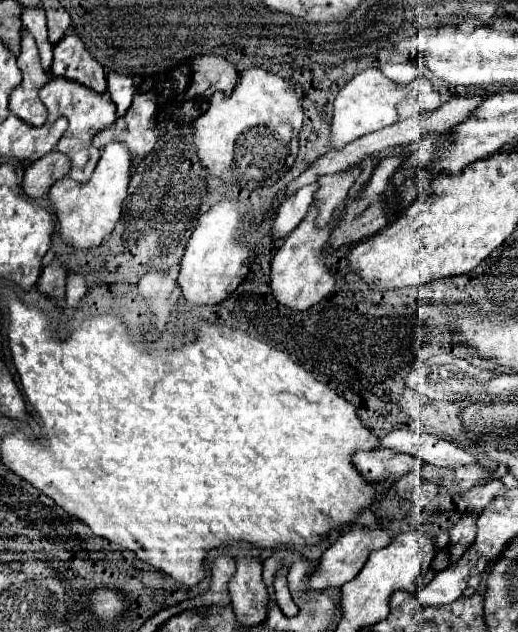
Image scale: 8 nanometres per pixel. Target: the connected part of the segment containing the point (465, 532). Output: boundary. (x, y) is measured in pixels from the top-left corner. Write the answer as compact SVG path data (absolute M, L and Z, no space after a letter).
M468 513L468 515L462 515L454 527L450 529L450 555L452 555L452 561L456 561L456 557L460 557L460 553L464 553L464 549L468 549L468 545L472 545L476 537L476 515Z

